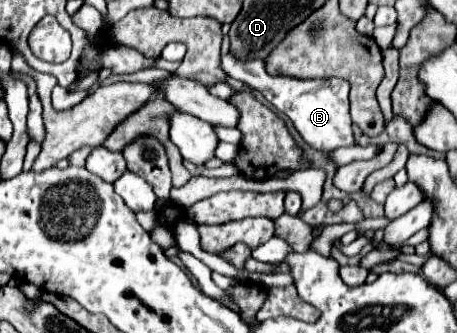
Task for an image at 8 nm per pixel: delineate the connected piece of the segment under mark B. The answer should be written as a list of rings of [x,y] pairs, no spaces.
[[[227,53],[221,57],[223,69],[229,77],[245,81],[253,89],[259,89],[263,97],[277,107],[281,113],[285,113],[293,127],[299,131],[303,141],[311,149],[335,149],[335,147],[353,147],[357,145],[351,129],[351,117],[349,117],[349,85],[343,79],[287,79],[279,75],[269,75],[265,71],[263,59],[251,59],[243,61],[235,57],[233,53]]]

